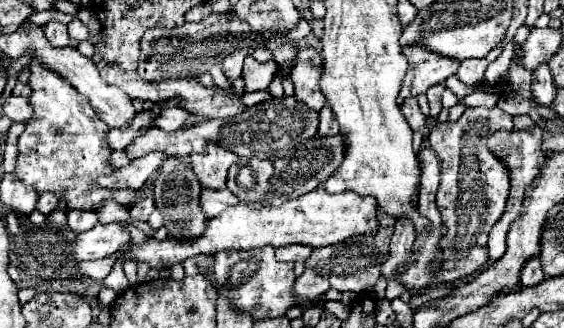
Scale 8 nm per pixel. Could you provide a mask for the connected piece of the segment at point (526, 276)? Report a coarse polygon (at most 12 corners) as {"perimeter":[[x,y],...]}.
{"perimeter":[[539,257],[527,261],[521,273],[523,287],[535,287],[545,279]]}

